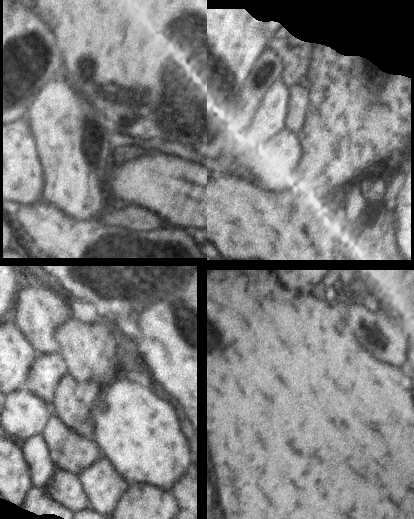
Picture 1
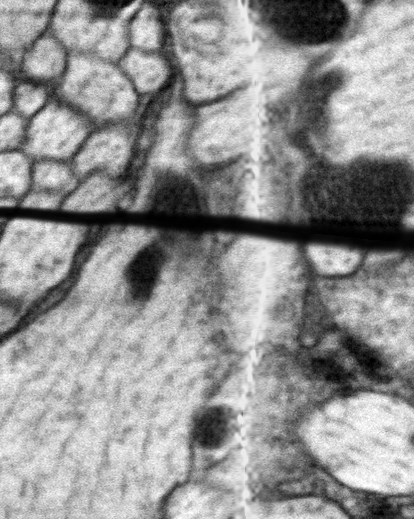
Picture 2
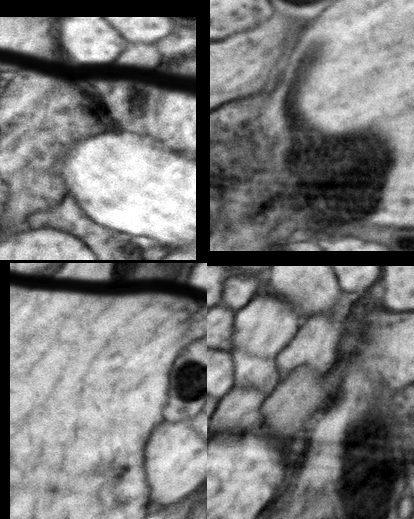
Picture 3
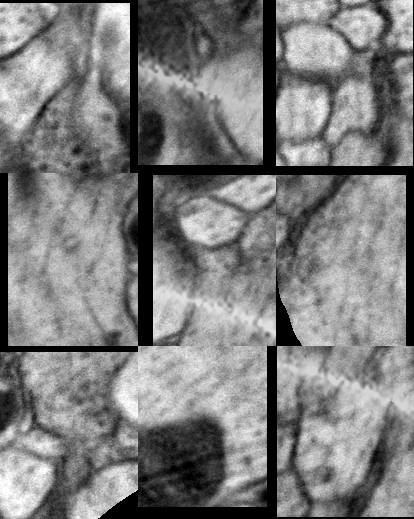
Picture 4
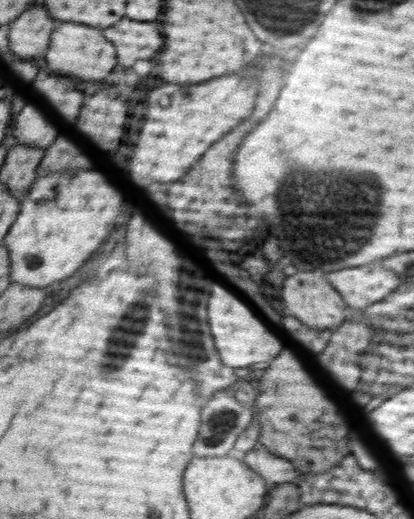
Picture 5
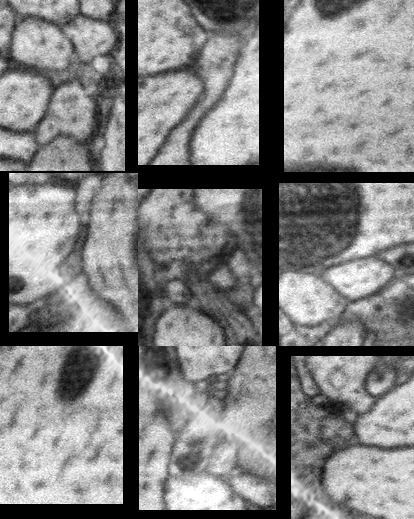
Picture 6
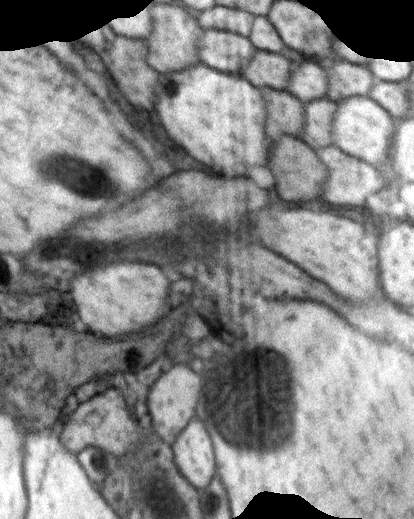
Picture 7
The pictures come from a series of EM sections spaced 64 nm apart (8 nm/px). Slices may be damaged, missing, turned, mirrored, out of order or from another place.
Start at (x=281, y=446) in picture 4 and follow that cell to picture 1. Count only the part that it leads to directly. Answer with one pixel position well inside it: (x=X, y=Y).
(x=105, y=485)

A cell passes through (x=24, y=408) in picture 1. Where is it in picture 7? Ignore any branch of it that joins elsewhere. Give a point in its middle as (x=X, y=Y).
(x=309, y=83)

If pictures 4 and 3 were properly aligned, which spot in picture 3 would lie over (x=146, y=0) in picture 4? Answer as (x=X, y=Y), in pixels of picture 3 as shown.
(x=368, y=442)

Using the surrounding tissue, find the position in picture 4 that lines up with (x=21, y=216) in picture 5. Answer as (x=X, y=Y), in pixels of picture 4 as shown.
(x=300, y=435)

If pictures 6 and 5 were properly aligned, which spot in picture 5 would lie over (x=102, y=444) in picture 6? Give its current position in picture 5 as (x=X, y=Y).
(x=138, y=428)

